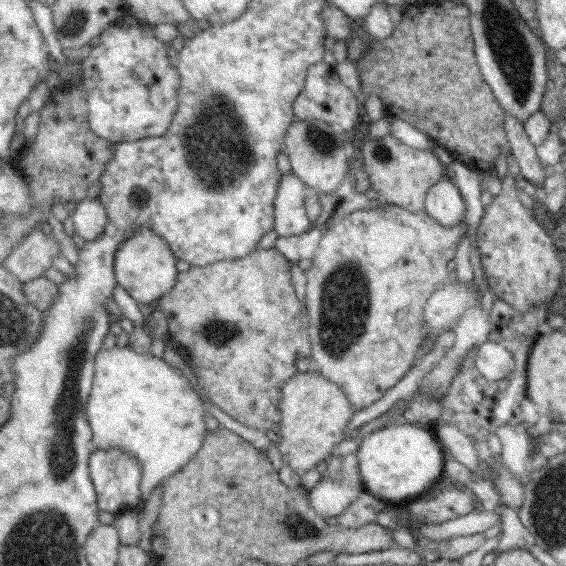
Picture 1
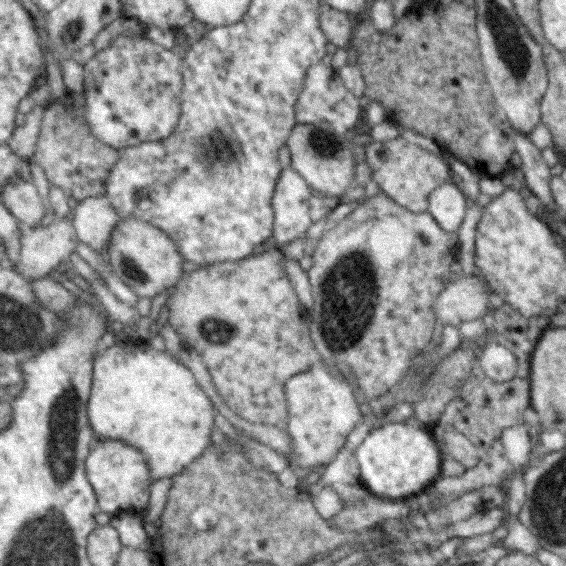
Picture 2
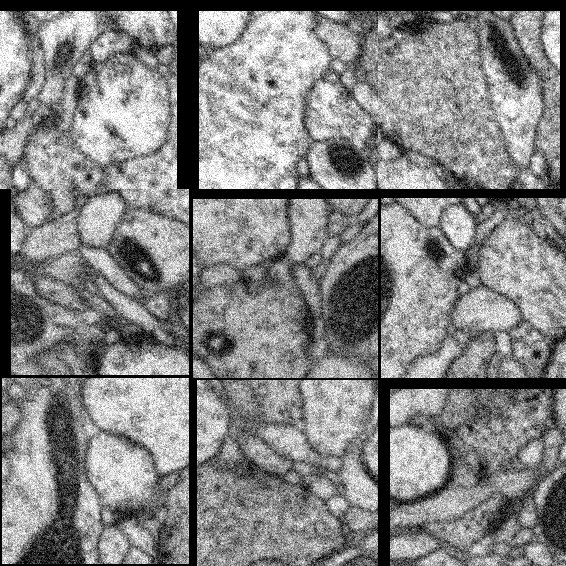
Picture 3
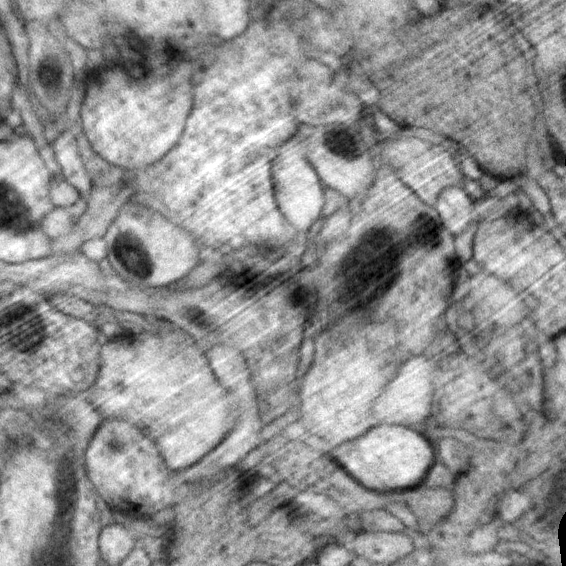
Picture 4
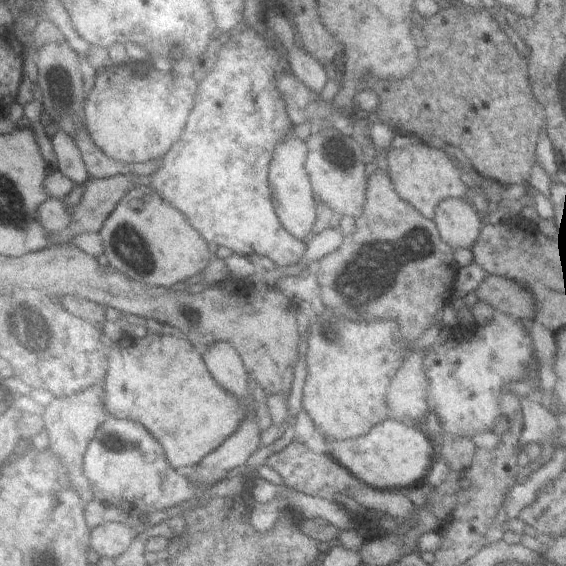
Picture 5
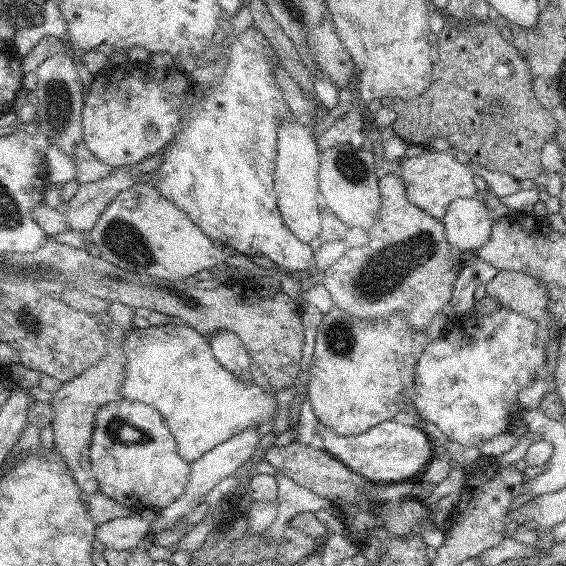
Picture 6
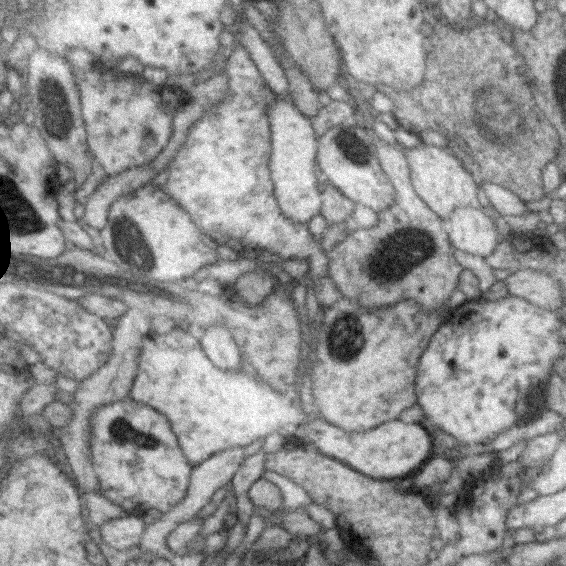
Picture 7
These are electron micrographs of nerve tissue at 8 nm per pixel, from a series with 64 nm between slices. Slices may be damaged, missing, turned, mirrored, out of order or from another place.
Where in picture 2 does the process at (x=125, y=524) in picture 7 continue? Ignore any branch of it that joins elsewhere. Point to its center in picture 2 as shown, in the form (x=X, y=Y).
(x=106, y=544)

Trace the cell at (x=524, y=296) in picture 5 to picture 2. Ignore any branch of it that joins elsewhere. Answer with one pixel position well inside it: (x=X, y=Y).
(x=467, y=299)

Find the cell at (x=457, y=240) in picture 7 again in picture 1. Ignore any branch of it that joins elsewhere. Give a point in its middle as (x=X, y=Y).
(x=445, y=204)

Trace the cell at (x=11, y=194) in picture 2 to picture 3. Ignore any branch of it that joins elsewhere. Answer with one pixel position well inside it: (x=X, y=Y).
(x=36, y=207)

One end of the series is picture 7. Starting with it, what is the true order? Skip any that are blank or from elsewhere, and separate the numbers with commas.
7, 6, 5, 4, 3, 2, 1

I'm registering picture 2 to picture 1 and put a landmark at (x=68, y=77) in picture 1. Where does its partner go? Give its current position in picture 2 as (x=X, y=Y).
(x=68, y=77)

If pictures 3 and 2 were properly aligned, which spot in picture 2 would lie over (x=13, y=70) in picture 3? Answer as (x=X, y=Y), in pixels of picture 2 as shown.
(x=15, y=63)

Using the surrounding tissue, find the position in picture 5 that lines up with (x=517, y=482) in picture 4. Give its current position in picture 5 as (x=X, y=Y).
(x=520, y=475)

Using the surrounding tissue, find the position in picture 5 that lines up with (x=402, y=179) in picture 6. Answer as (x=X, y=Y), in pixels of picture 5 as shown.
(x=393, y=173)

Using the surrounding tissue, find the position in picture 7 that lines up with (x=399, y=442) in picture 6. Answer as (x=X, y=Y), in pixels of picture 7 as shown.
(x=402, y=440)

